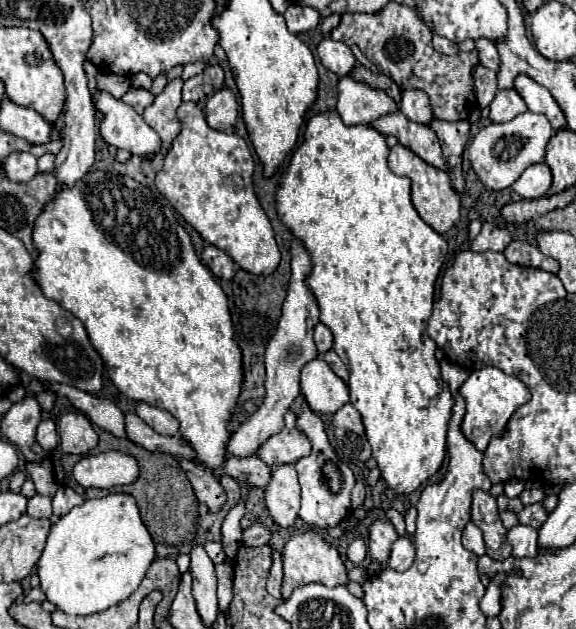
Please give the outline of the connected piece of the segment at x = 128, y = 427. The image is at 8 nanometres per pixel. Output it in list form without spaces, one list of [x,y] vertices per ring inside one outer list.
[[[125,412],[125,432],[127,438],[133,440],[135,444],[143,446],[149,452],[169,452],[169,454],[181,454],[189,460],[195,460],[195,454],[189,446],[179,436],[163,436],[157,434],[153,428],[149,428],[135,412]]]

